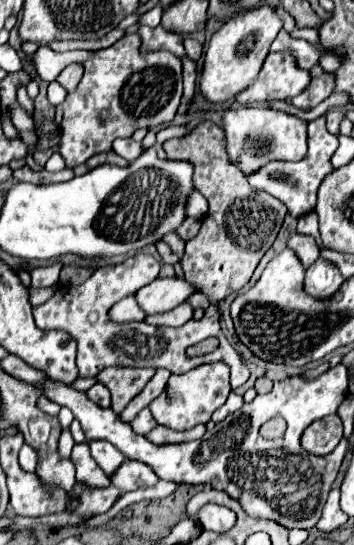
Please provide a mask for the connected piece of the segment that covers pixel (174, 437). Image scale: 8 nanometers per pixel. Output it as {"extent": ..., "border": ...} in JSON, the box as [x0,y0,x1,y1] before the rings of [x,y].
{"extent":[146,425,206,445],"border":[[[196,425],[188,431],[172,431],[168,427],[154,427],[146,437],[150,443],[156,443],[156,445],[168,445],[168,443],[184,443],[184,441],[194,441],[194,439],[202,439],[202,435],[206,433],[206,427],[204,425]]]}

